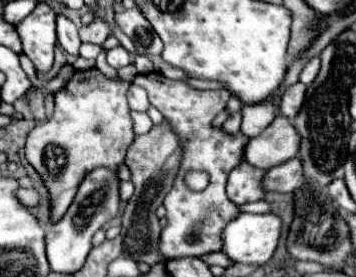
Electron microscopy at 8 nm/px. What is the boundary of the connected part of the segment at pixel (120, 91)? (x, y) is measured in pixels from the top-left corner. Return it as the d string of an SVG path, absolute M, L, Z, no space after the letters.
M97 67L87 71L75 71L71 79L57 93L53 93L55 111L51 119L33 127L27 135L25 155L29 163L41 173L41 179L51 193L51 221L57 221L61 219L61 215L65 215L81 181L87 173L91 173L91 169L105 167L117 173L119 165L123 165L125 149L135 139L125 99L127 91L127 81L109 79Z

